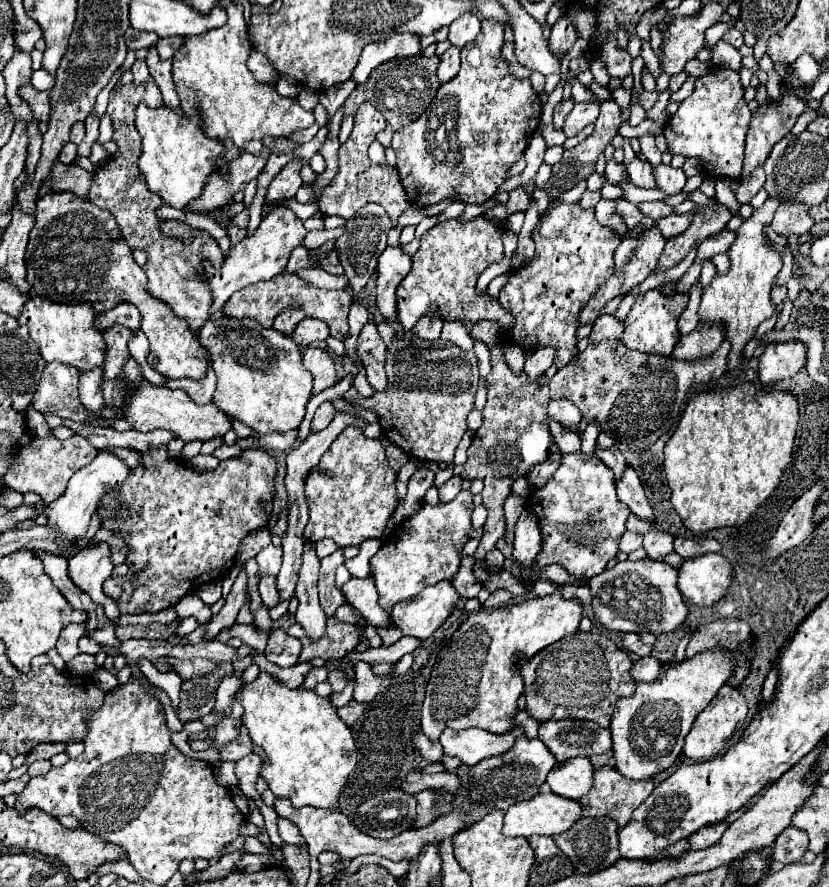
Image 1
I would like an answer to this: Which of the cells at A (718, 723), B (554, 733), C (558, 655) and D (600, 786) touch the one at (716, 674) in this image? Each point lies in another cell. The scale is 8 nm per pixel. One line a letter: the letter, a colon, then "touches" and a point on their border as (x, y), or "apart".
A: touches (697, 715)
B: touches (611, 739)
C: touches (619, 701)
D: touches (630, 778)

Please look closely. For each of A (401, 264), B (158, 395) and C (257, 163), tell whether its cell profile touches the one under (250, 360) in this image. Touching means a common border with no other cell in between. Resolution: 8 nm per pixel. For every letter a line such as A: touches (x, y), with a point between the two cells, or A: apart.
A: apart
B: touches (221, 410)
C: apart

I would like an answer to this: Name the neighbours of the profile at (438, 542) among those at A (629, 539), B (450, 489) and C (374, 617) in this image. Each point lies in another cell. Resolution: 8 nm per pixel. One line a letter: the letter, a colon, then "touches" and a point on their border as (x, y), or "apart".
A: apart
B: touches (452, 500)
C: touches (377, 595)

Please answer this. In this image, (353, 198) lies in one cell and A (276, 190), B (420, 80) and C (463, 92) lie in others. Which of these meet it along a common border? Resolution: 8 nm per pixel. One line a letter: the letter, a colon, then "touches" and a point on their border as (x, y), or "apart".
A: apart
B: touches (378, 109)
C: touches (403, 187)

